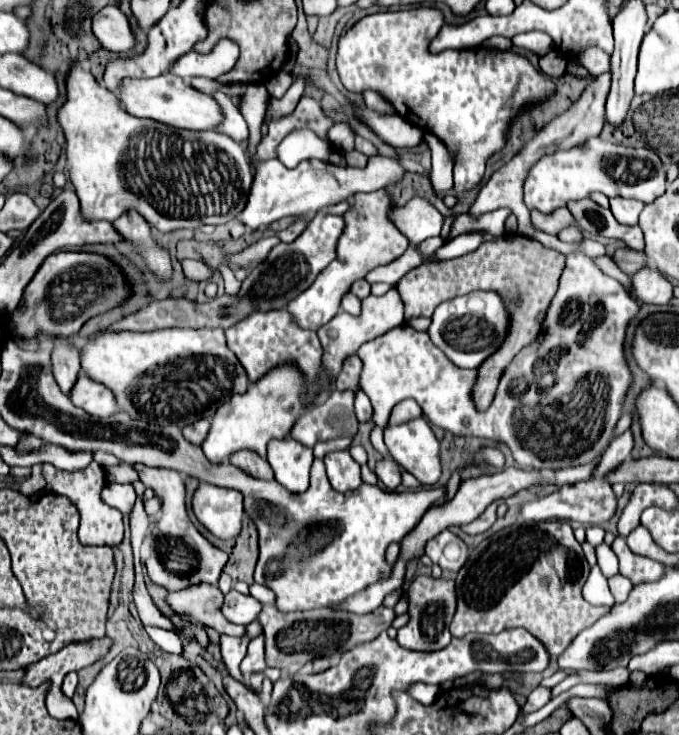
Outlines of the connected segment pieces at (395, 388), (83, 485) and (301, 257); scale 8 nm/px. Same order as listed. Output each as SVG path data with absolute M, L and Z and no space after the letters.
M583 251L567 255L561 275L559 291L543 321L541 337L525 347L503 373L497 395L485 413L479 413L471 401L471 387L477 377L477 369L459 369L431 343L427 333L415 331L409 325L395 327L385 335L363 343L357 355L363 361L359 387L367 393L373 405L373 423L387 427L391 409L411 397L419 403L431 425L451 431L459 437L479 437L495 443L505 443L521 469L567 469L587 465L595 461L613 439L615 425L621 417L621 409L629 387L633 385L633 373L625 357L627 327L639 313L637 301L633 301L623 285L605 275L595 261Z
M91 461L85 469L81 471L59 471L53 465L43 465L43 477L47 481L47 491L49 493L59 493L67 499L71 499L71 503L75 503L79 507L79 515L81 515L81 527L78 529L78 538L83 545L107 545L107 547L115 547L121 543L123 539L123 521L121 521L121 511L113 509L109 505L105 505L99 497L103 485L105 485L105 473L103 467L97 465L95 461Z
M319 211L307 225L307 229L293 241L293 243L279 243L273 247L269 257L257 265L249 277L243 281L241 293L237 297L223 295L219 299L213 299L211 303L193 303L189 299L163 299L153 301L151 305L123 317L121 321L109 325L109 331L157 331L167 327L231 327L235 321L243 319L245 315L261 309L283 309L295 295L303 293L309 283L315 281L315 277L337 259L335 247L339 241L339 235L343 235L345 219Z

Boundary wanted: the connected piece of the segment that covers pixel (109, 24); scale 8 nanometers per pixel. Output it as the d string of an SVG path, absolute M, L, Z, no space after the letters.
M107 5L93 17L93 31L107 51L131 53L137 47L129 17L117 5Z

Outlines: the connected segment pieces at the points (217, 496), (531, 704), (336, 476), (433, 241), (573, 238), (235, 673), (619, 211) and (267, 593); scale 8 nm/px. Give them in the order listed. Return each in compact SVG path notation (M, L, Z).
M201 483L193 495L193 513L215 537L223 541L235 539L241 535L245 519L243 495L233 489Z
M537 687L537 689L533 689L533 691L531 691L531 695L527 697L527 703L525 703L525 707L523 707L521 711L523 711L523 713L537 711L537 709L541 709L541 707L549 701L549 697L551 697L551 689Z
M347 451L327 453L323 461L325 461L325 467L327 467L329 483L335 491L339 491L339 493L355 491L363 483L359 463L353 461L353 457Z
M431 237L431 239L425 239L425 241L419 245L419 251L421 251L425 257L429 257L429 255L435 253L441 245L443 245L443 239L441 239L441 237Z
M577 225L573 227L567 227L563 229L559 235L557 235L561 241L567 241L567 243L581 243L583 241L583 235L581 235L581 229Z
M221 635L221 655L223 655L223 663L227 667L227 673L245 685L247 685L247 679L241 675L239 665L247 655L247 641L249 639L237 639L237 637Z
M615 197L615 199L611 199L611 211L613 211L613 215L615 215L615 219L619 223L623 223L623 225L637 225L639 213L643 211L643 201Z
M253 583L251 587L249 587L249 593L257 599L257 601L261 601L263 605L271 605L271 603L275 603L275 593L269 589L269 587L263 587L263 585L257 585L257 583Z

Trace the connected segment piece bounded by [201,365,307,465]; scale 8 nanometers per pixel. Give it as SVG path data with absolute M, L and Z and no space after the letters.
M293 365L277 367L275 371L267 373L257 383L251 383L247 393L233 395L229 403L219 407L215 417L211 419L209 435L205 437L201 449L213 465L229 461L229 455L235 451L255 451L263 459L267 457L267 445L271 439L285 439L301 415L303 405L301 399L307 395L307 385L303 375Z

